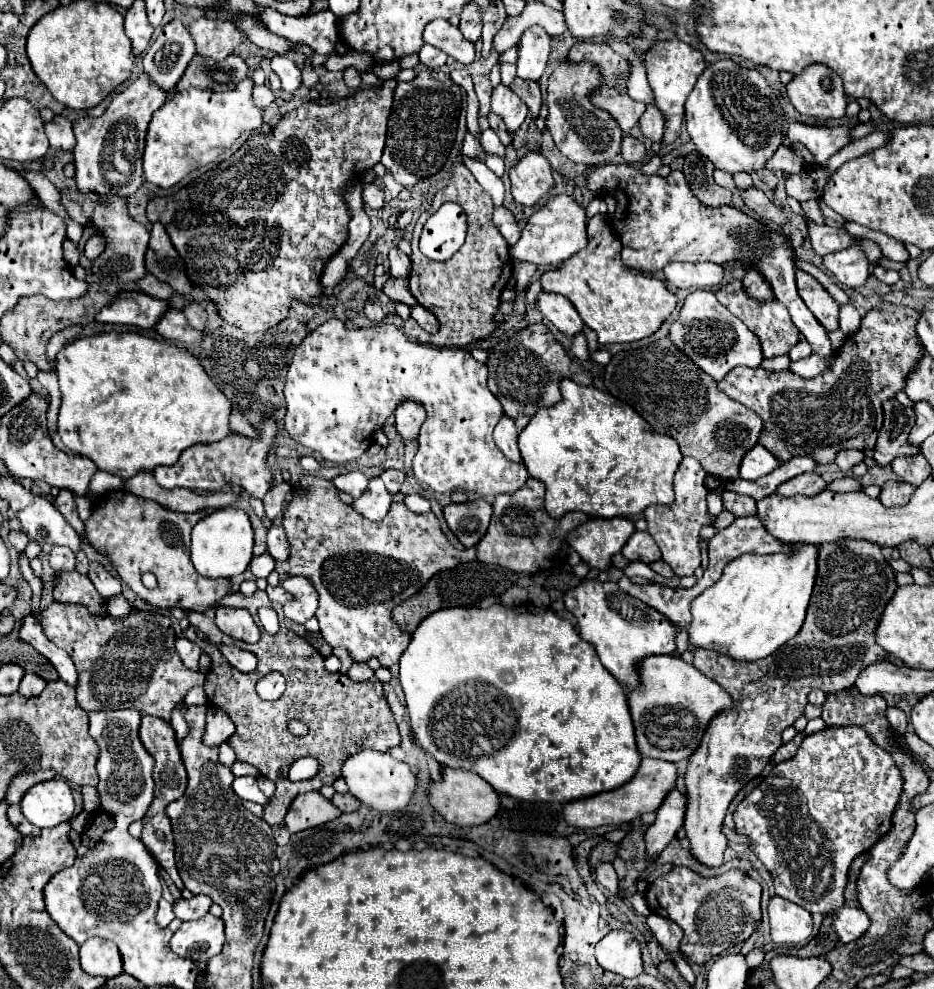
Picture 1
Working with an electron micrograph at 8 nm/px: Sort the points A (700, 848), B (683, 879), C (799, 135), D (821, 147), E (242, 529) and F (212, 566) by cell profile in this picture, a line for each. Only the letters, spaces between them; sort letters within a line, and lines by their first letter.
A
B
C D
E F

